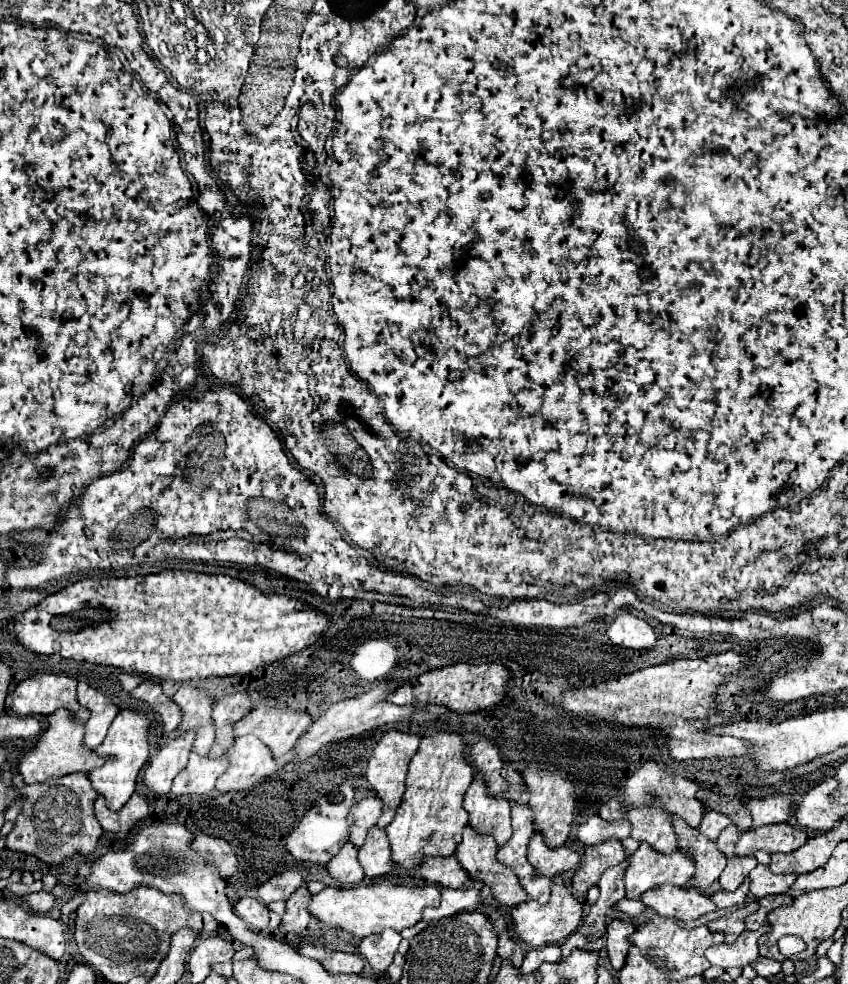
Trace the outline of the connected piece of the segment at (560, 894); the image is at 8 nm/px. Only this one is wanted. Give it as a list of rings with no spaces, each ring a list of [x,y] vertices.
[[[552,884],[550,890],[552,890],[552,896],[546,906],[540,906],[538,902],[530,900],[530,902],[524,902],[524,906],[512,908],[512,912],[508,914],[510,930],[514,932],[514,938],[526,942],[532,948],[562,942],[564,938],[568,938],[570,934],[576,932],[576,928],[580,926],[580,920],[582,920],[582,904],[568,892],[568,888],[564,884]]]

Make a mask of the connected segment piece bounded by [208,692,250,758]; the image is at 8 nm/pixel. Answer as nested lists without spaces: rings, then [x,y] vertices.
[[[236,692],[230,696],[220,698],[214,704],[212,710],[212,722],[216,728],[216,740],[214,746],[208,752],[208,758],[220,758],[224,756],[224,750],[232,746],[234,736],[232,736],[232,726],[250,710],[250,700],[246,692]]]

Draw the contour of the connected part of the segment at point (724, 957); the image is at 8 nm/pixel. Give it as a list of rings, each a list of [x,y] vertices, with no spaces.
[[[762,926],[754,932],[744,930],[744,934],[734,942],[734,944],[722,944],[722,946],[712,946],[712,950],[706,950],[706,958],[712,966],[720,968],[744,968],[750,966],[752,962],[758,960],[758,938],[766,934],[770,926]]]

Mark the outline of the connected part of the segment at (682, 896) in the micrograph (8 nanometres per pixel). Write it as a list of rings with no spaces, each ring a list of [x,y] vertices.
[[[660,886],[660,890],[650,890],[644,894],[642,902],[660,916],[678,920],[696,920],[708,912],[718,910],[706,894],[692,894],[692,890],[678,886]]]

